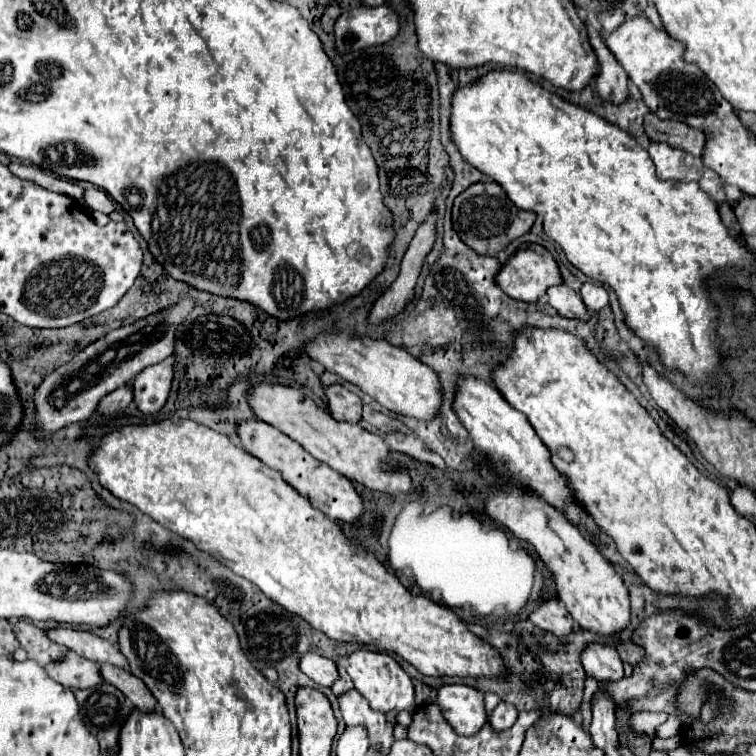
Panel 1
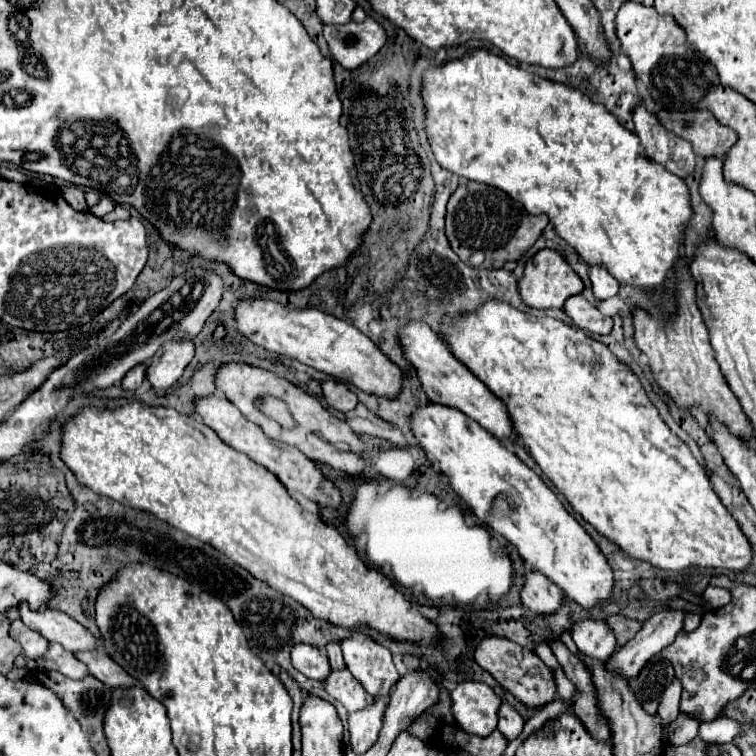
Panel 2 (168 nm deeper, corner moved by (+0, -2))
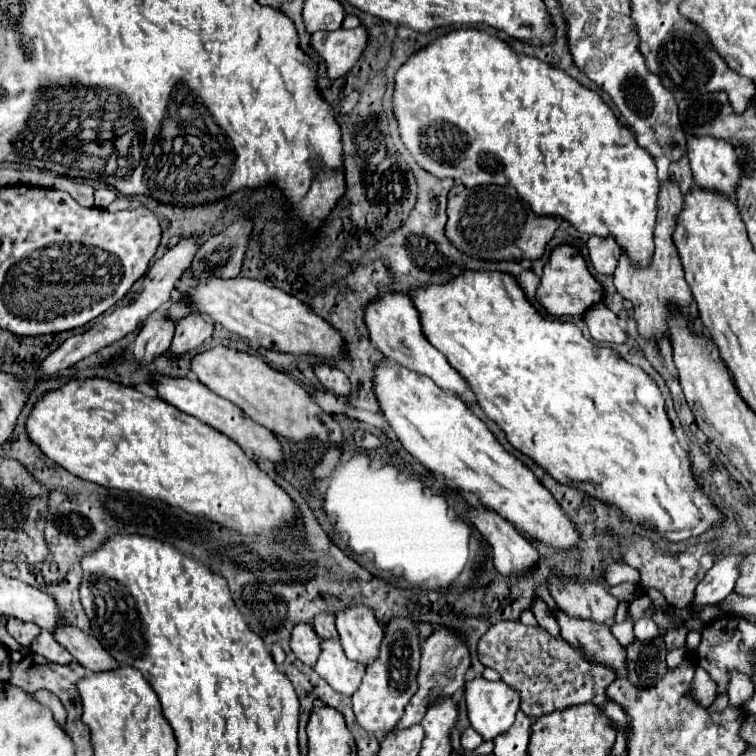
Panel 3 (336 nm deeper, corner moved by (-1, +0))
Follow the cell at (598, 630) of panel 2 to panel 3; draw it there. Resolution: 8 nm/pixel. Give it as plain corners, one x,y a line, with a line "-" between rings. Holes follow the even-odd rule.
559,573
549,575
549,593
569,615
613,625
617,599
609,593
605,581
559,581

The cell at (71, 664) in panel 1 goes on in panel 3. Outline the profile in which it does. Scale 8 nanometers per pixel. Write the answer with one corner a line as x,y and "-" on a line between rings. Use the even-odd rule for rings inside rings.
41,631
39,637
35,637
35,641
31,643
31,651
47,657
53,663
61,663
61,665
67,665
73,659
71,653
67,653
67,649
59,647
59,643
51,637
49,631

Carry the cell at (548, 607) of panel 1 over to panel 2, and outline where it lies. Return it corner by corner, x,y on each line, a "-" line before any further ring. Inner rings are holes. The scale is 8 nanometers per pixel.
536,569
526,573
526,585
520,595
522,603
536,615
554,615
562,607
562,591

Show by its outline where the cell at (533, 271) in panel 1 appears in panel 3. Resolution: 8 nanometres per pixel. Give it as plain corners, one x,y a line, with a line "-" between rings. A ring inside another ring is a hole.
559,245
553,249
551,259
545,265
537,297
551,315
563,317
563,315
583,315
591,305
603,301
605,291
595,281
595,277
589,273
587,263
585,263
583,255
579,253
579,249
571,247
571,245

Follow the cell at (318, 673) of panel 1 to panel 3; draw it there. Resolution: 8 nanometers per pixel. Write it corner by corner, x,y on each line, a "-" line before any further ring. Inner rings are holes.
295,625
291,631
291,649
307,665
315,665
321,653
321,639
311,625

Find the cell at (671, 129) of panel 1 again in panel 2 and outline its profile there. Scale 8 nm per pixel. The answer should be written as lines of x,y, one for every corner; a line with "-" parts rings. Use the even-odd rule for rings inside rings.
662,111
658,119
668,131
690,141
698,157
724,157
736,141
736,133
720,125
708,111
674,113
674,117
670,117
670,111

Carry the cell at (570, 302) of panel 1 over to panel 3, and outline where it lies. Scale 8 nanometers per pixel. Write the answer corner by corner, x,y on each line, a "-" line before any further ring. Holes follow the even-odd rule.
595,305
591,311
587,311
585,321
595,341
625,343
627,339
627,333
619,327
619,317
613,315
613,311
609,311
605,305

